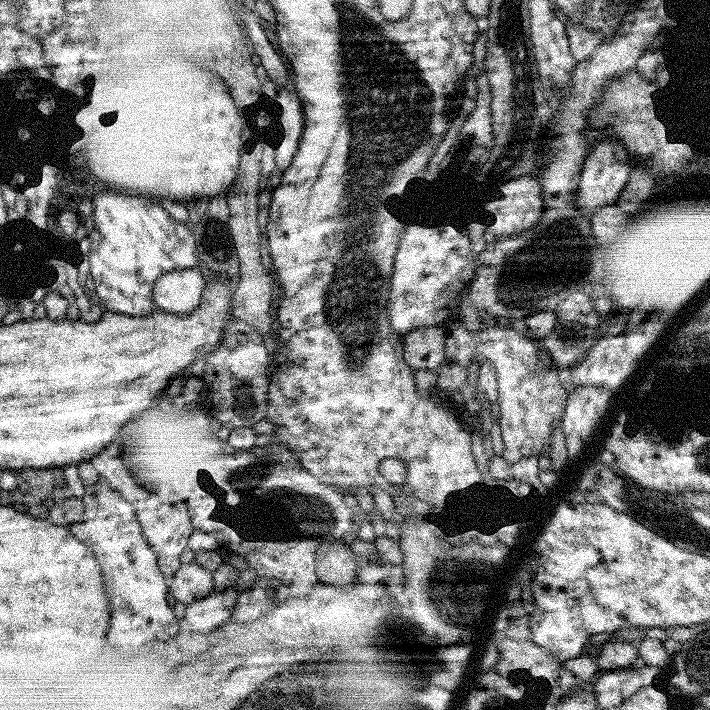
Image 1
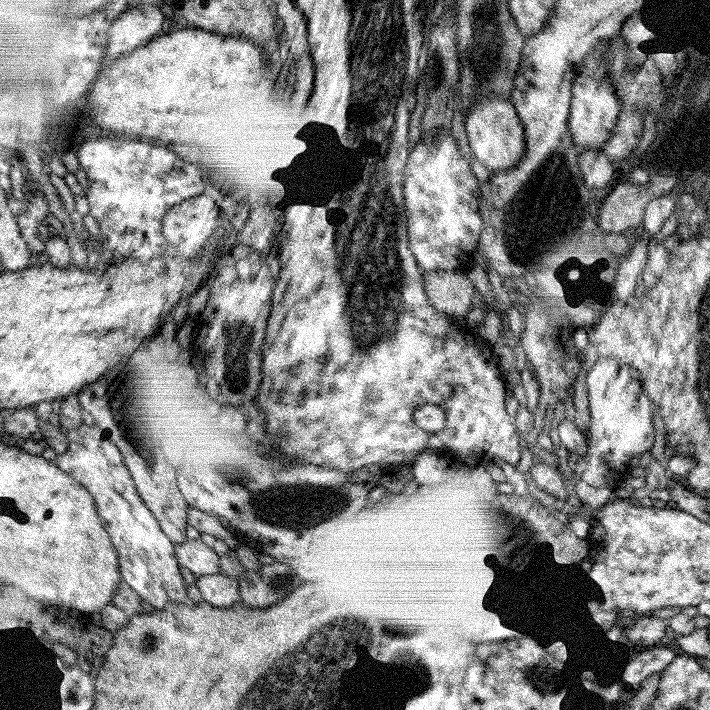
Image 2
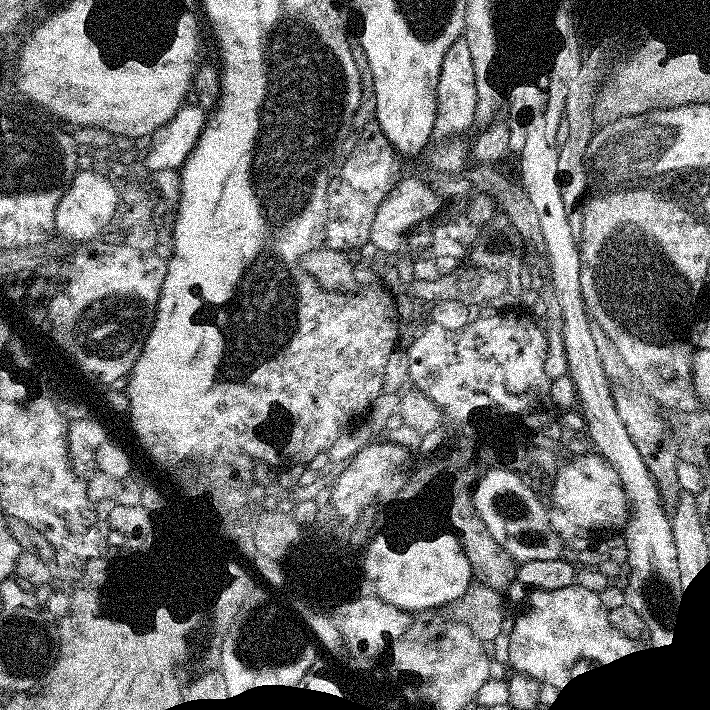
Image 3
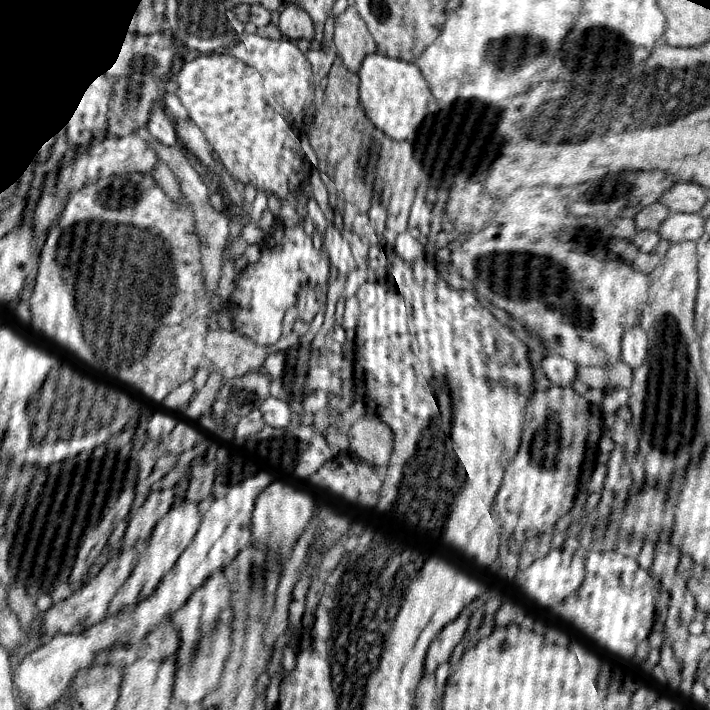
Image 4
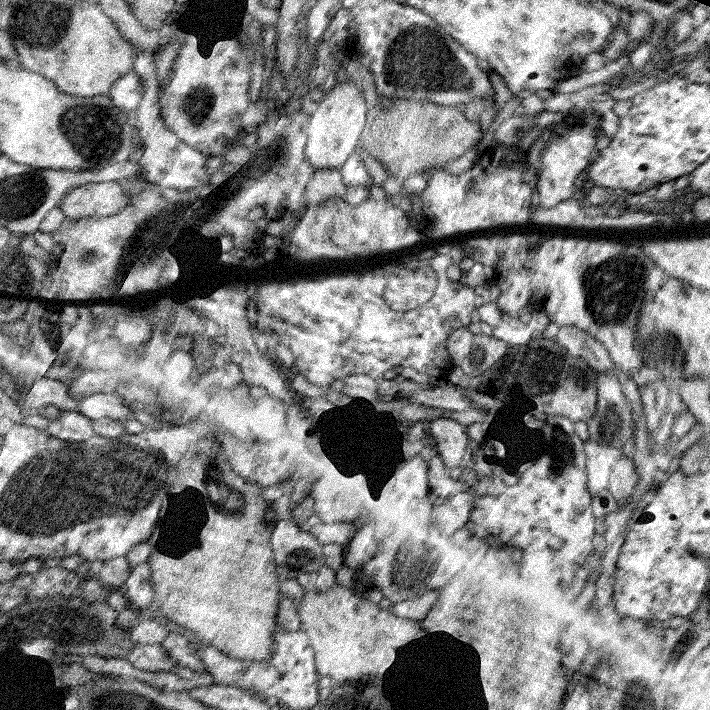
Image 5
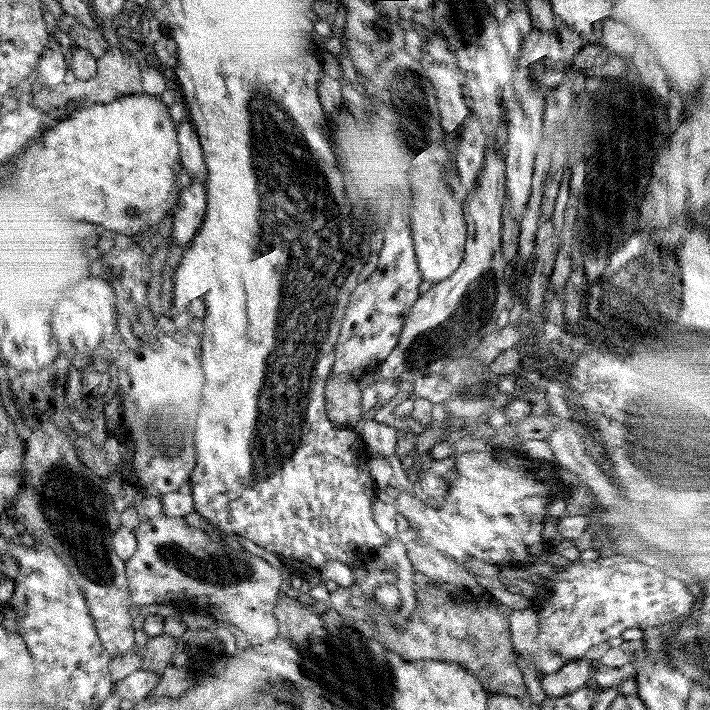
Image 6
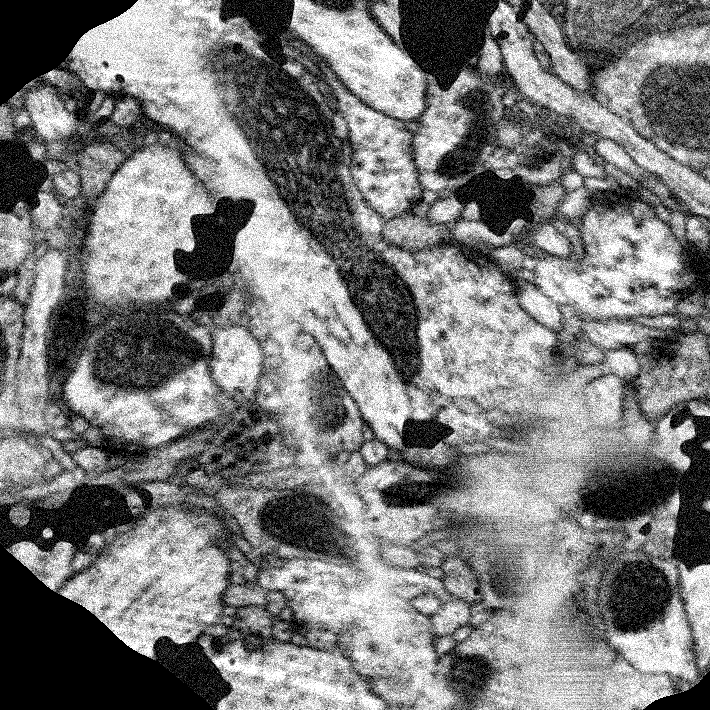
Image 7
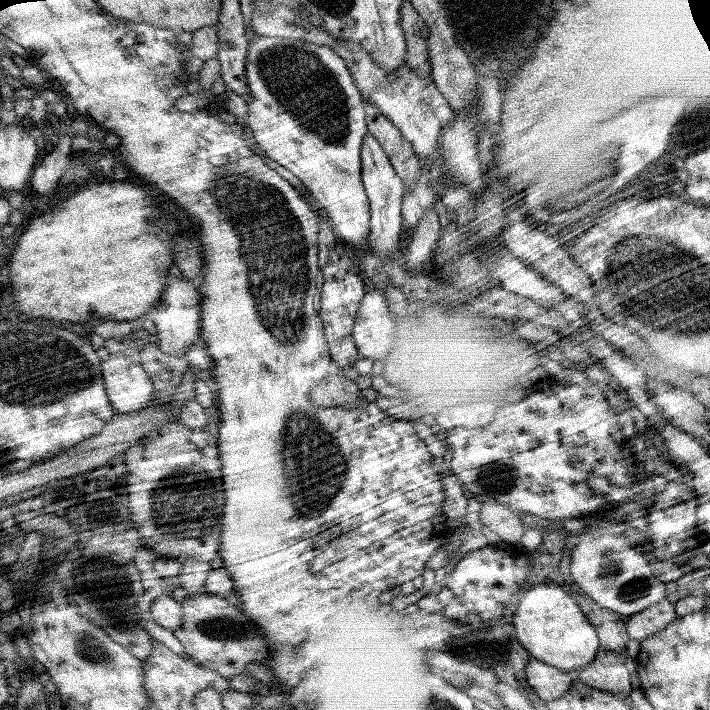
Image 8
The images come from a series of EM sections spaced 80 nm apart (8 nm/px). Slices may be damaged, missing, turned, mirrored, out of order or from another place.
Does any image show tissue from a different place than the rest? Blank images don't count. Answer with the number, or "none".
5

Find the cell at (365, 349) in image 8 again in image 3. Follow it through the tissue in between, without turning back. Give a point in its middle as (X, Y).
(411, 218)

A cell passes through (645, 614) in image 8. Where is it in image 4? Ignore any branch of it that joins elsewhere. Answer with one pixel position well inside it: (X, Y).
(292, 21)

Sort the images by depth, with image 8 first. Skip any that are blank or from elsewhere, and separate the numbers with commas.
8, 3, 7, 6, 4, 2, 1

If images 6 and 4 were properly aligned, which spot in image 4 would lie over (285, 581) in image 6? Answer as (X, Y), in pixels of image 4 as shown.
(457, 245)

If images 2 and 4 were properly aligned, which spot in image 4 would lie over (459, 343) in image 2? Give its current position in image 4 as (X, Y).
(383, 393)

